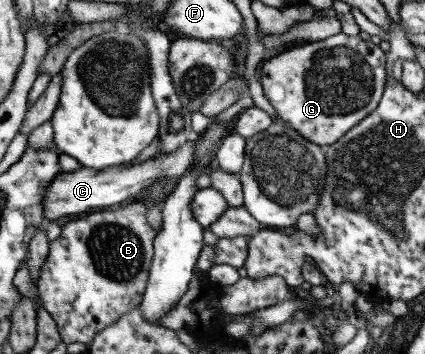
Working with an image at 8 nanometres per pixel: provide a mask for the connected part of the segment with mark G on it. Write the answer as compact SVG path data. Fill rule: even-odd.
M341 32L302 47L282 50L274 58L266 61L258 77L264 88L264 95L276 109L277 118L287 123L310 142L330 145L355 128L380 103L385 92L387 56L380 46L359 36L348 36Z

